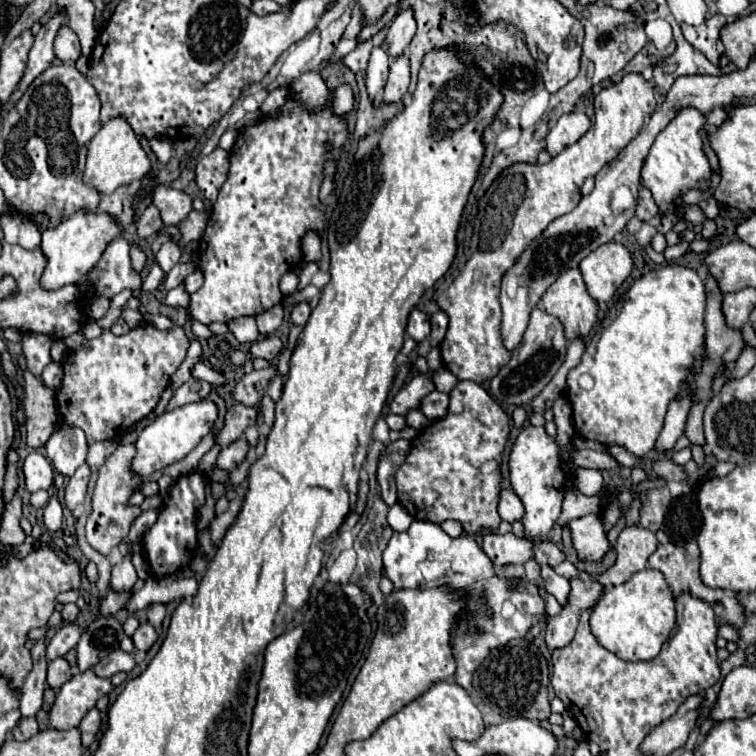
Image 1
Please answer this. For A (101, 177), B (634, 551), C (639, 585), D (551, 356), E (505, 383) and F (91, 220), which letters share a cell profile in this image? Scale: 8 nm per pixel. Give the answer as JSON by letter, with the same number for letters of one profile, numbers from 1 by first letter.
{"A":1,"B":2,"C":3,"D":4,"E":4,"F":5}

